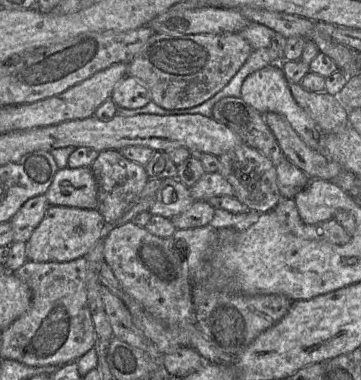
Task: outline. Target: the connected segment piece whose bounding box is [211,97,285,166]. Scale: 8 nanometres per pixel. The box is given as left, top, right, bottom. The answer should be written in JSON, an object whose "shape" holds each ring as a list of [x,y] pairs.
{"shape":[[[225,97],[217,101],[211,118],[235,132],[243,144],[266,156],[276,166],[285,157],[263,115],[241,97]]]}

